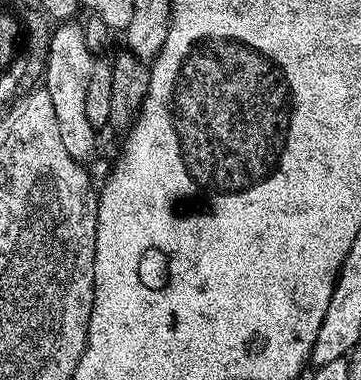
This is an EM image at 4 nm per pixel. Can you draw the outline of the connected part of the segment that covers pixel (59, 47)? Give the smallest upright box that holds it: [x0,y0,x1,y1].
[43,22,98,161]

